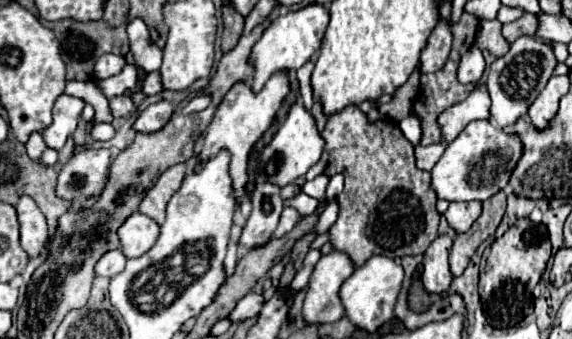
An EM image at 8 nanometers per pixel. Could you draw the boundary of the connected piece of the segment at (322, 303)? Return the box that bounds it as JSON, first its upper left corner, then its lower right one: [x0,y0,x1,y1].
[302,251,354,323]

